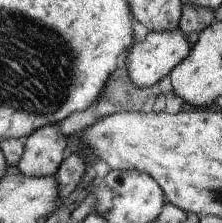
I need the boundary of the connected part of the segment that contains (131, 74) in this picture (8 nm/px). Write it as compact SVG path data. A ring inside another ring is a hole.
M181 29L167 32L150 32L145 41L134 43L134 45L124 55L124 65L129 80L137 87L137 89L146 92L147 89L156 88L157 83L162 77L170 74L178 67L188 56L191 49L187 42L187 35L183 34Z

